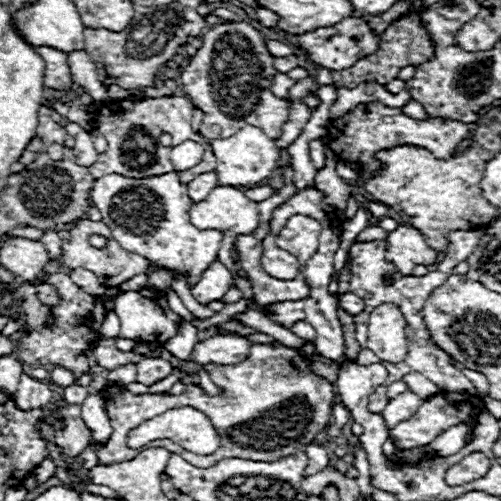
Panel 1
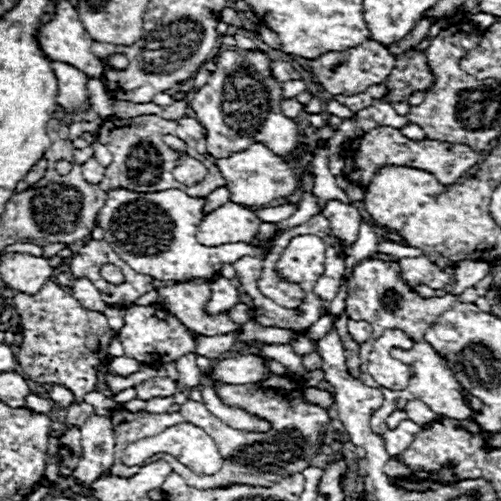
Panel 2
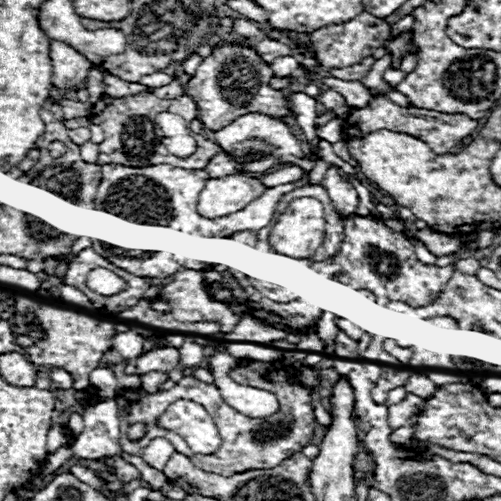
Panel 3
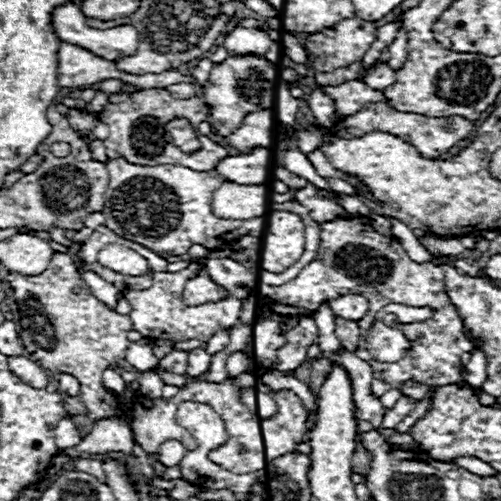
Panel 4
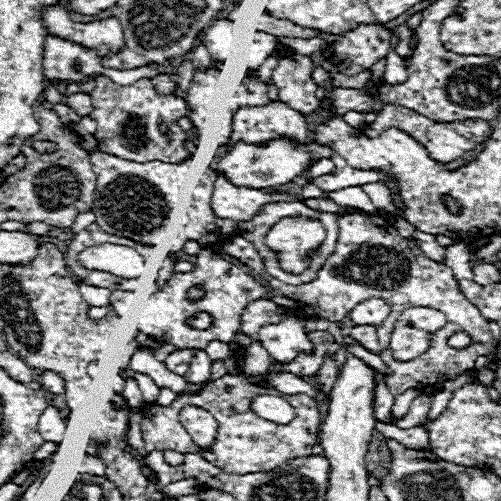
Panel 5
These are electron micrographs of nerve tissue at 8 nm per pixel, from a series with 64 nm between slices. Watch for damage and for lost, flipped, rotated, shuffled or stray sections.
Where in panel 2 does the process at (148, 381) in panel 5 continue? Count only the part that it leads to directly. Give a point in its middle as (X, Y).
(161, 405)

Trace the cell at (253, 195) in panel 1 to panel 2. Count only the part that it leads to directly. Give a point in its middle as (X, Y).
(279, 213)

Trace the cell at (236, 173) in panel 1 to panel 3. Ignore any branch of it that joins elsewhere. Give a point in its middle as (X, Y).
(256, 131)

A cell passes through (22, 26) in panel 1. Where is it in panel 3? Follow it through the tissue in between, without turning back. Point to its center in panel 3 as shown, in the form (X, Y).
(57, 18)

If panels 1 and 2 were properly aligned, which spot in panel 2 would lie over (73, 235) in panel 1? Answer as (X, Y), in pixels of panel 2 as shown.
(77, 252)

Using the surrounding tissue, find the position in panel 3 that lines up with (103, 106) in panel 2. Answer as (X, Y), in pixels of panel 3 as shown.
(96, 86)

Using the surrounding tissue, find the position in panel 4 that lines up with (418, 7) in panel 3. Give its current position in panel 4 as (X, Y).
(409, 10)

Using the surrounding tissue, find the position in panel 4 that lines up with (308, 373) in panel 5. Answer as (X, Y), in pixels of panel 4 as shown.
(292, 370)

